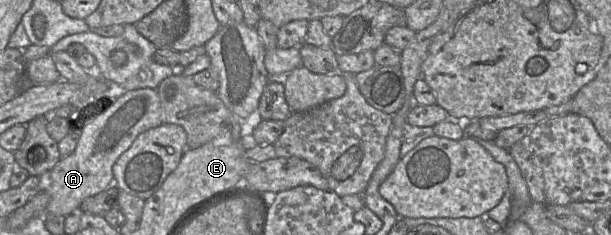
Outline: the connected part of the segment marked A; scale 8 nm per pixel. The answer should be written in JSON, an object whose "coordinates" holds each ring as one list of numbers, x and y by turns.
{"coordinates":[[155,89,129,90,115,98,114,104,107,111,84,126,74,152,62,157,51,169,47,213,66,217,78,212,80,204,87,197,96,195,111,185,117,186,112,172,114,163,140,133,163,124,161,102]]}

